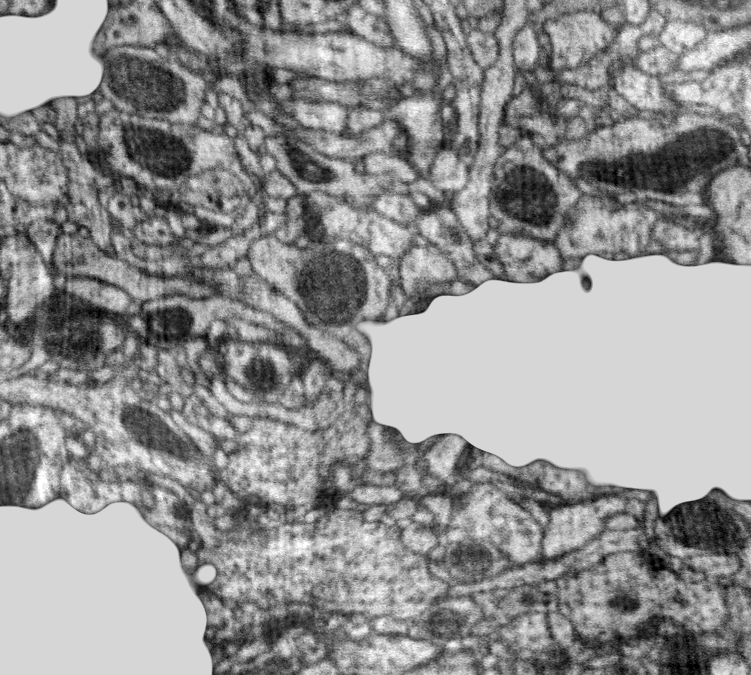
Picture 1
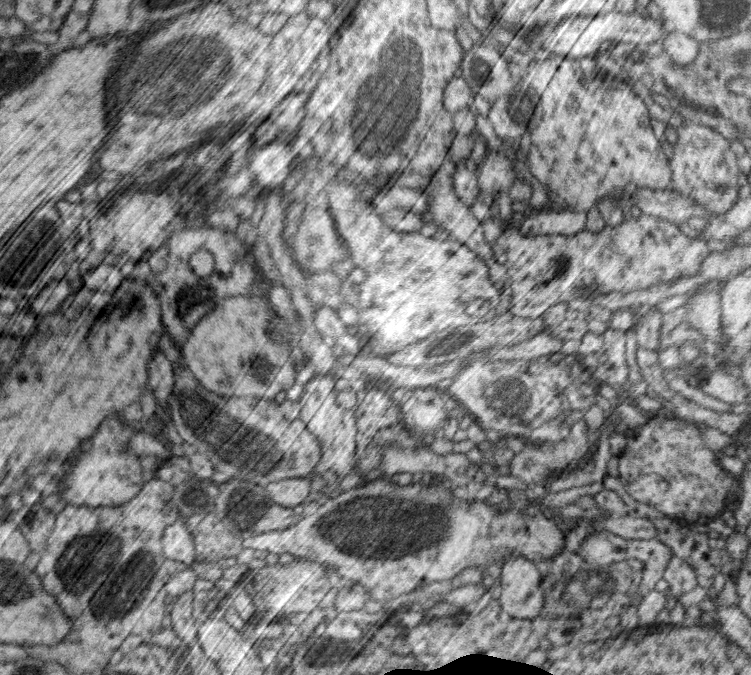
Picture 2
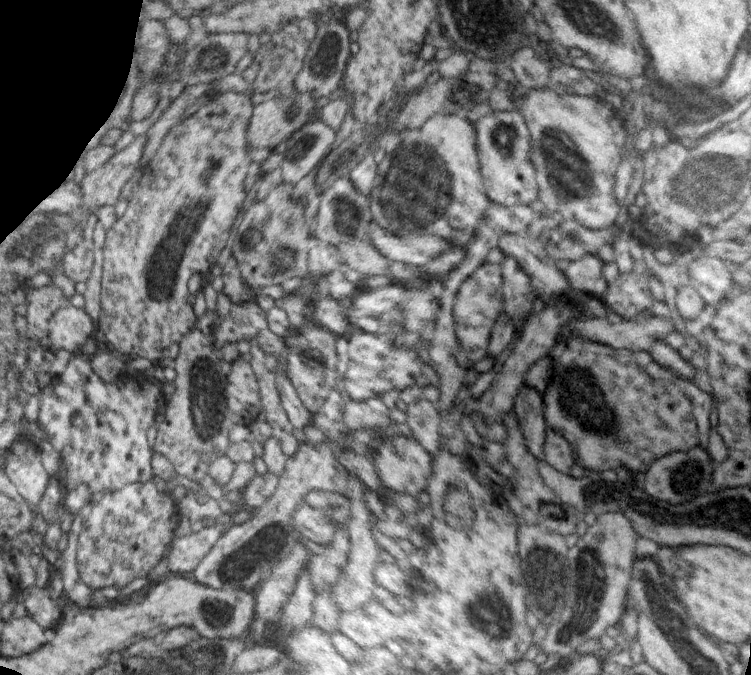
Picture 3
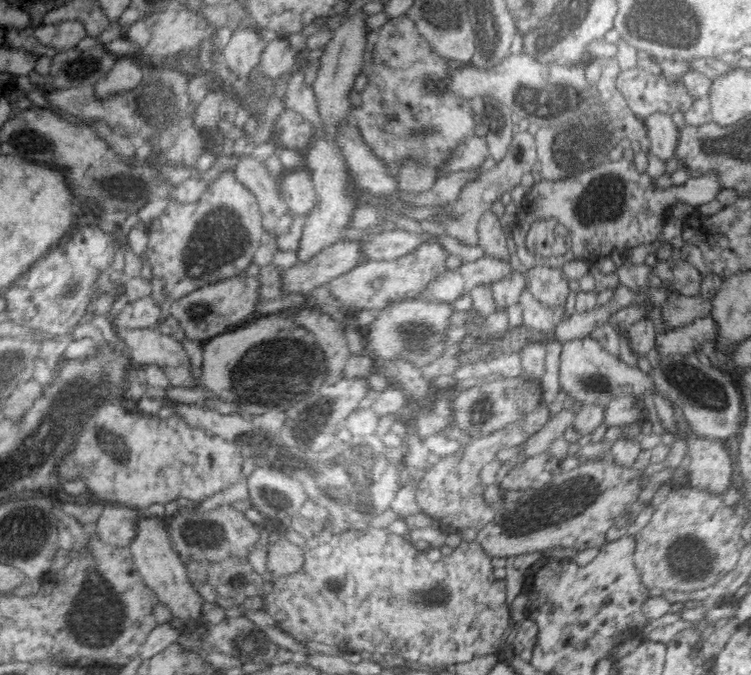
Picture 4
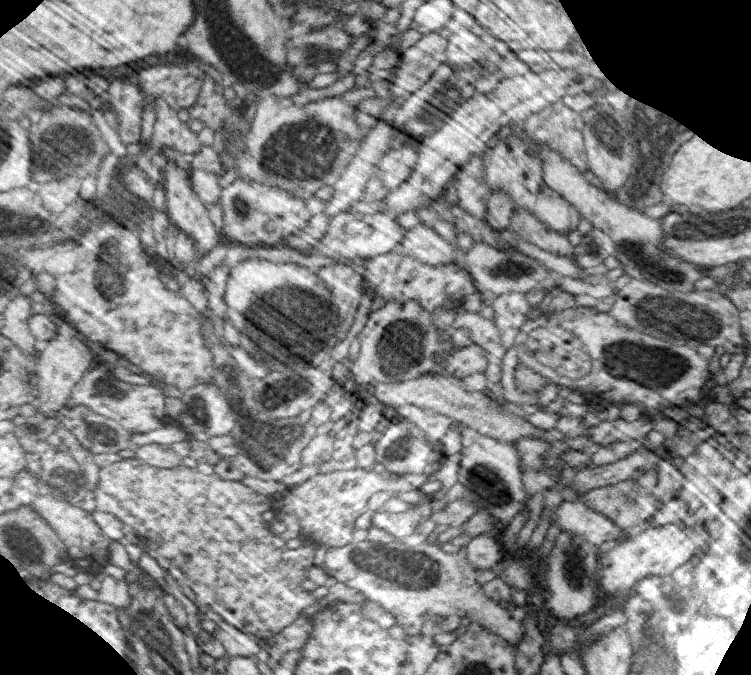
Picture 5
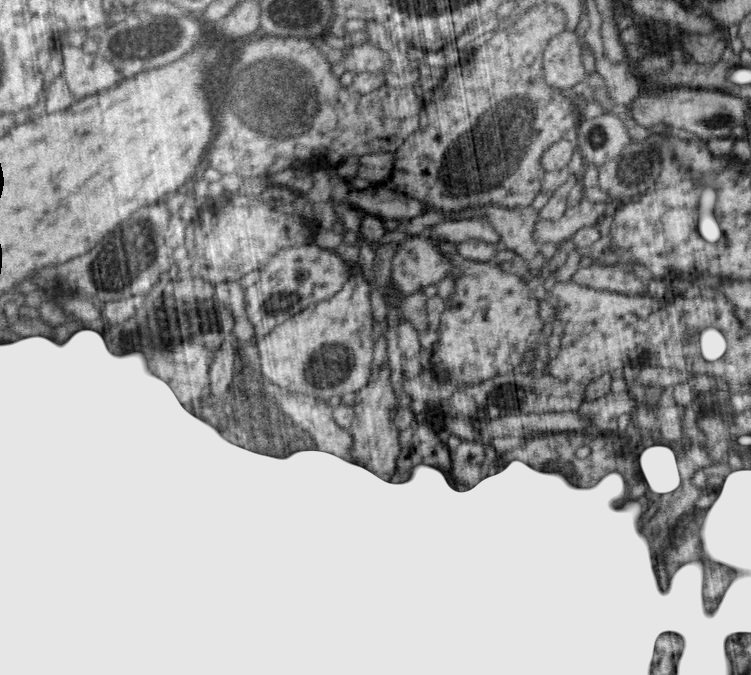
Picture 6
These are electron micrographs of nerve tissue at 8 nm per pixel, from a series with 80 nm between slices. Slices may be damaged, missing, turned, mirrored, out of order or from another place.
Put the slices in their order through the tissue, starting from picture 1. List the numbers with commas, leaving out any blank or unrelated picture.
1, 5, 4, 3, 6, 2

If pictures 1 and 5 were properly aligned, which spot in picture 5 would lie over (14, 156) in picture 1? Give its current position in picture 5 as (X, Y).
(744, 461)

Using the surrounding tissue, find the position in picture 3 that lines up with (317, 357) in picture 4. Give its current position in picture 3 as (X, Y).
(414, 233)

